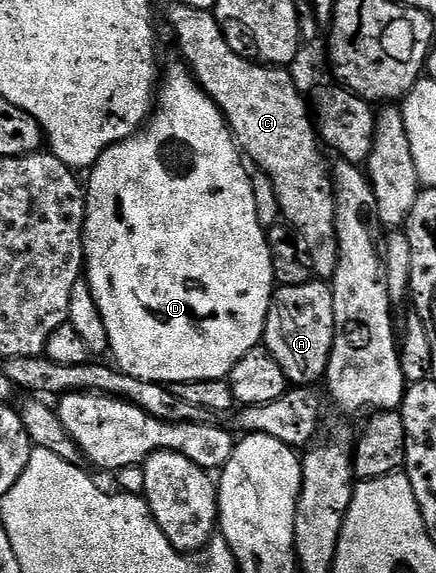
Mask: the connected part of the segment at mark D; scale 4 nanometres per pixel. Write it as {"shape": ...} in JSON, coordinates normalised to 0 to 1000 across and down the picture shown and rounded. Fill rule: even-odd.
{"shape":[[[422,110],[397,112],[388,120],[376,120],[374,131],[365,140],[365,152],[356,161],[356,187],[349,190],[346,201],[333,211],[328,222],[307,234],[294,237],[282,248],[255,253],[243,258],[239,269],[213,284],[211,293],[202,295],[204,321],[195,328],[195,401],[190,407],[190,424],[195,428],[195,459],[190,462],[193,487],[204,490],[204,504],[218,520],[218,534],[227,534],[227,548],[236,548],[236,569],[245,569],[245,590],[250,592],[250,614],[264,630],[266,640],[280,649],[300,653],[300,660],[328,660],[337,667],[356,667],[358,670],[376,670],[394,674],[399,670],[427,670],[429,667],[456,667],[459,663],[511,663],[525,654],[525,647],[539,639],[539,632],[548,632],[548,625],[557,625],[557,618],[567,618],[573,611],[592,606],[601,599],[608,583],[608,564],[612,562],[612,548],[617,536],[626,525],[626,511],[631,508],[631,490],[626,487],[626,466],[622,464],[622,436],[617,435],[617,415],[612,401],[594,387],[594,373],[585,366],[585,332],[580,330],[580,307],[576,300],[562,295],[564,281],[557,277],[557,267],[544,255],[544,246],[534,243],[532,230],[525,229],[525,215],[516,211],[516,202],[507,190],[500,188],[486,171],[470,161],[470,155],[447,138],[440,124]]]}

